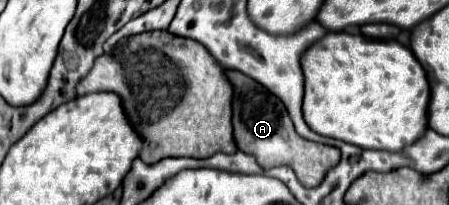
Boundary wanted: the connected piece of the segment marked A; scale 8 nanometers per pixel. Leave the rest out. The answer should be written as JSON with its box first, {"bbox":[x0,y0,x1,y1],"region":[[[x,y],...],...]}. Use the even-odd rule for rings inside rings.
{"bbox":[228,71,340,187],"region":[[[228,71],[228,79],[234,85],[234,141],[240,151],[254,155],[258,165],[268,171],[272,167],[280,165],[290,165],[298,177],[298,181],[306,187],[316,187],[322,183],[326,173],[338,165],[340,161],[340,151],[330,145],[322,143],[312,143],[302,139],[296,131],[294,125],[286,113],[286,107],[282,101],[274,95],[270,95],[260,83],[254,79],[246,77],[240,71]]]}

